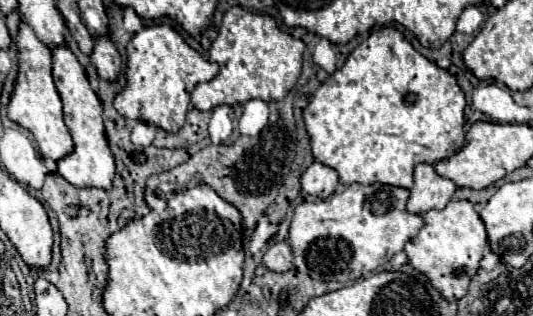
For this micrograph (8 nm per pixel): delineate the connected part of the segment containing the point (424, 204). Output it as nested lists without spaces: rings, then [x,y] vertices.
[[[419,163],[415,167],[415,185],[407,201],[407,211],[423,215],[429,209],[443,209],[455,191],[457,185],[451,179],[437,175],[433,165]]]

